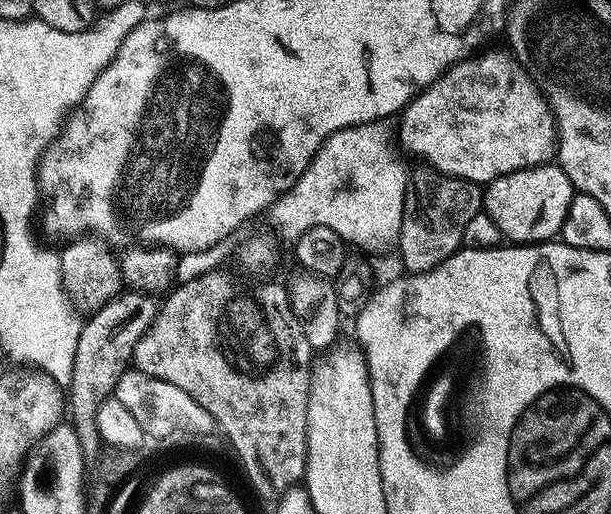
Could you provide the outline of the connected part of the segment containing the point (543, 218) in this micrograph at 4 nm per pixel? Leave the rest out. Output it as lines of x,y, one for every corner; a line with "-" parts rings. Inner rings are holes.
548,162
539,164
536,168
510,172
491,181
483,188
482,211
487,212
489,218
493,218
493,222
497,222
497,230
501,230
501,234
508,241
515,244
542,244
554,241
562,233
565,214
571,205
572,195
571,183
562,168

